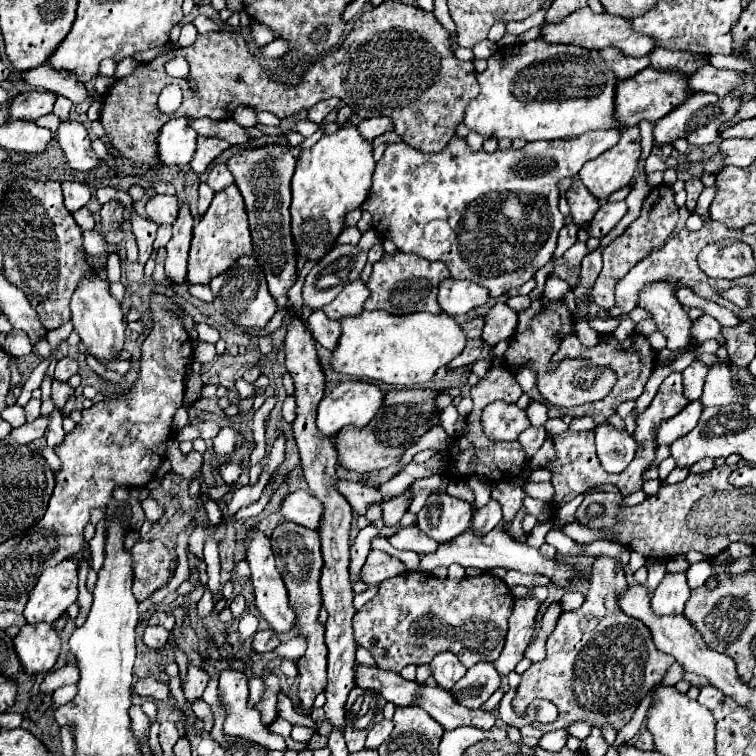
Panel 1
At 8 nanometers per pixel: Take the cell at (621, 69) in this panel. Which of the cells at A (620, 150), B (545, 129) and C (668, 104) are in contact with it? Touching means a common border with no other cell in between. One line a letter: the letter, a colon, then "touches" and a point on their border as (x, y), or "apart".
A: apart
B: touches (613, 71)
C: touches (633, 76)

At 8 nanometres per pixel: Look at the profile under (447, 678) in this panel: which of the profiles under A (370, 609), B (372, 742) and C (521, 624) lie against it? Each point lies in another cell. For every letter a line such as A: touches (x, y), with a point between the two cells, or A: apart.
A: touches (452, 653)
B: apart
C: apart

